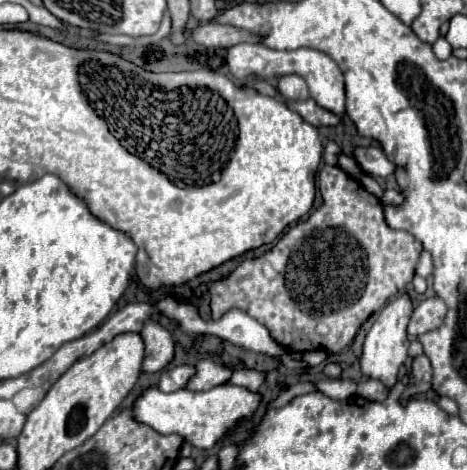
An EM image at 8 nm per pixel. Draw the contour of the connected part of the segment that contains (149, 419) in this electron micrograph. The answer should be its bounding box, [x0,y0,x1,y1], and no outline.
[130,385,260,449]

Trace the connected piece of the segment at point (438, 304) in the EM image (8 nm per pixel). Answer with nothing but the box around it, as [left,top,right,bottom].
[408,297,446,337]

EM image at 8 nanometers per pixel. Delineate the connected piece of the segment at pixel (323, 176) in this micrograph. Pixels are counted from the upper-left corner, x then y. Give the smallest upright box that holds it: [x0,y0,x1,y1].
[210,165,422,353]

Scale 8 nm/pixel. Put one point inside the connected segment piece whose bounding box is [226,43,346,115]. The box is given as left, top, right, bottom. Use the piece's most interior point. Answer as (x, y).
(326, 85)

